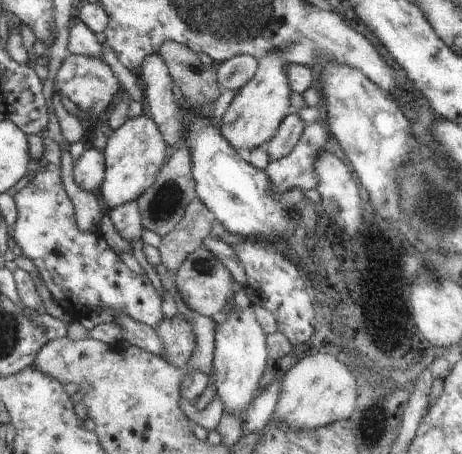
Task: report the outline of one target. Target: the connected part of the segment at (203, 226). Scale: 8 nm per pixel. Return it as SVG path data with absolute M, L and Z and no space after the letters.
M196 197L186 208L184 218L176 225L176 228L161 238L161 244L158 250L161 256L161 264L170 272L175 272L186 257L198 248L203 246L203 240L209 236L211 223L206 219L206 213L209 208Z

